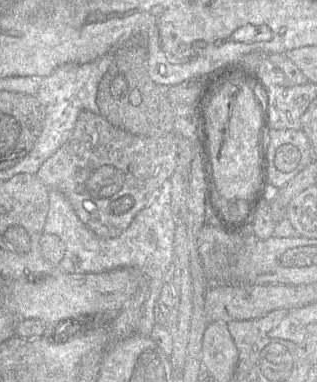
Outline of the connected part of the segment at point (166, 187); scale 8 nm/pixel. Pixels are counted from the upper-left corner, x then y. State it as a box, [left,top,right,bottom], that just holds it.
[46,179,177,346]

